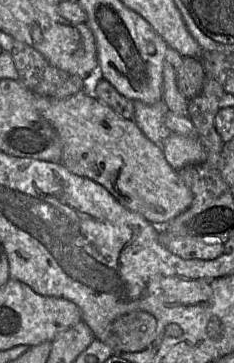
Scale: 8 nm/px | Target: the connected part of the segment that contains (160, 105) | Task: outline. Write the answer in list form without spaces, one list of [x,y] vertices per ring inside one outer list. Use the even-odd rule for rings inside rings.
[[[163,99],[151,105],[134,101],[132,120],[150,141],[163,146],[171,134],[170,129],[165,124],[165,117],[168,111]]]

